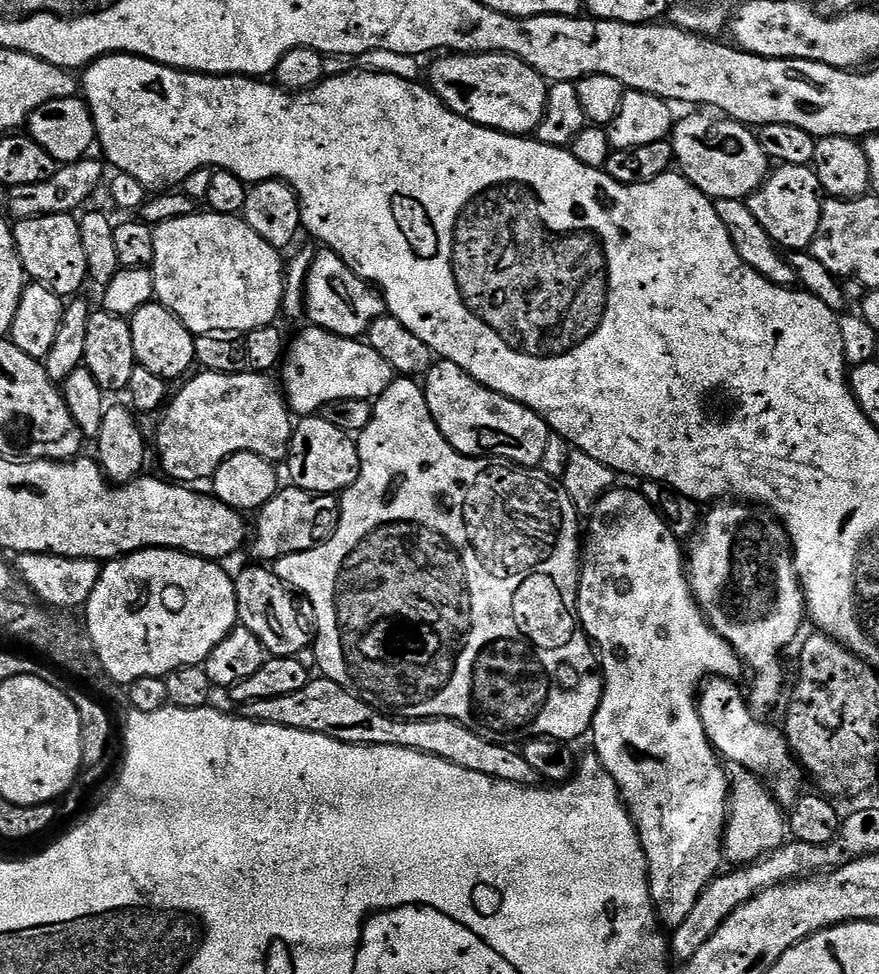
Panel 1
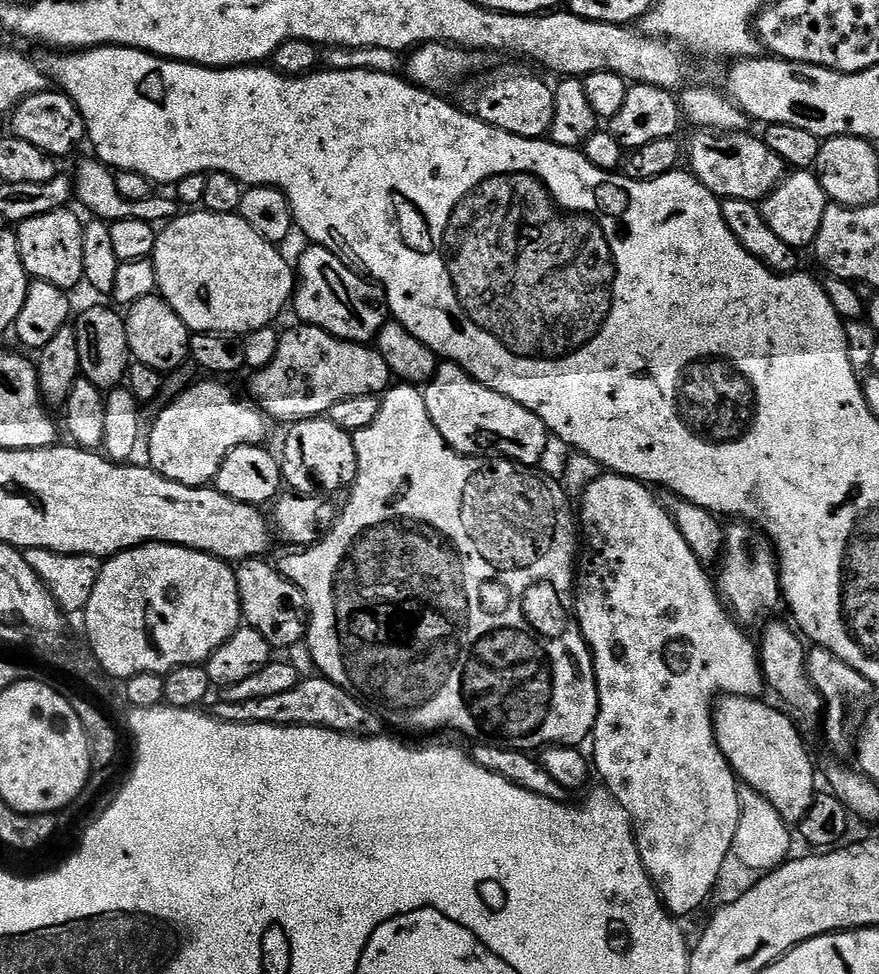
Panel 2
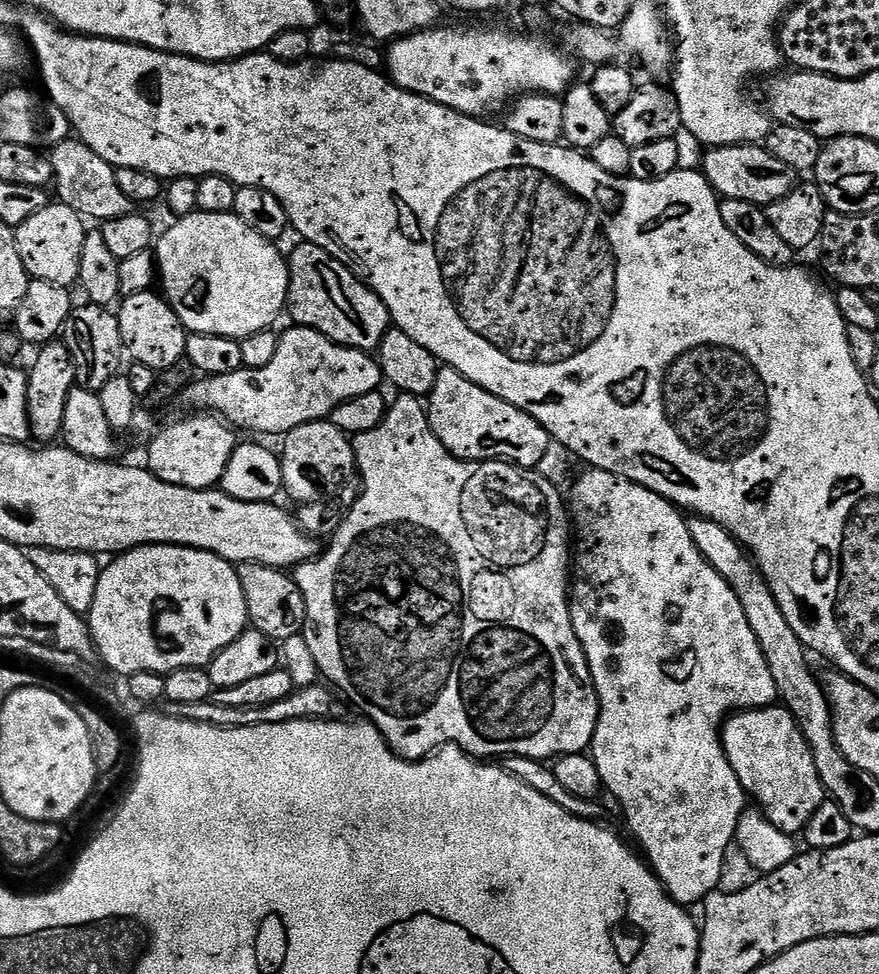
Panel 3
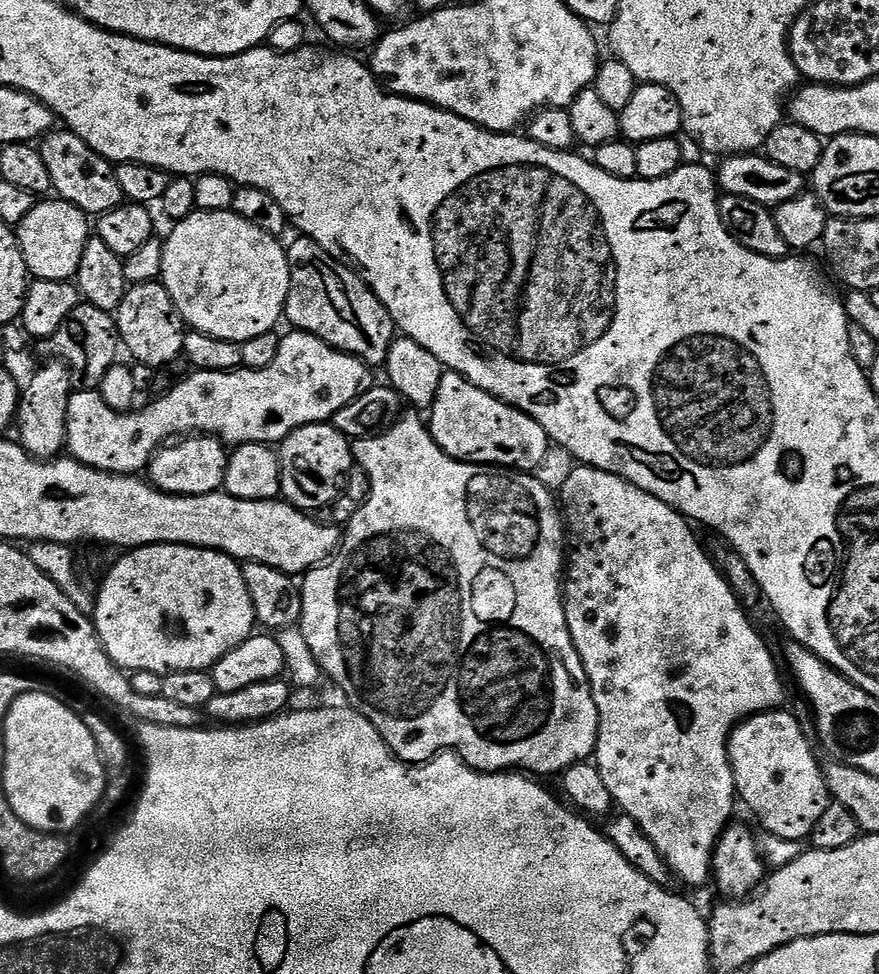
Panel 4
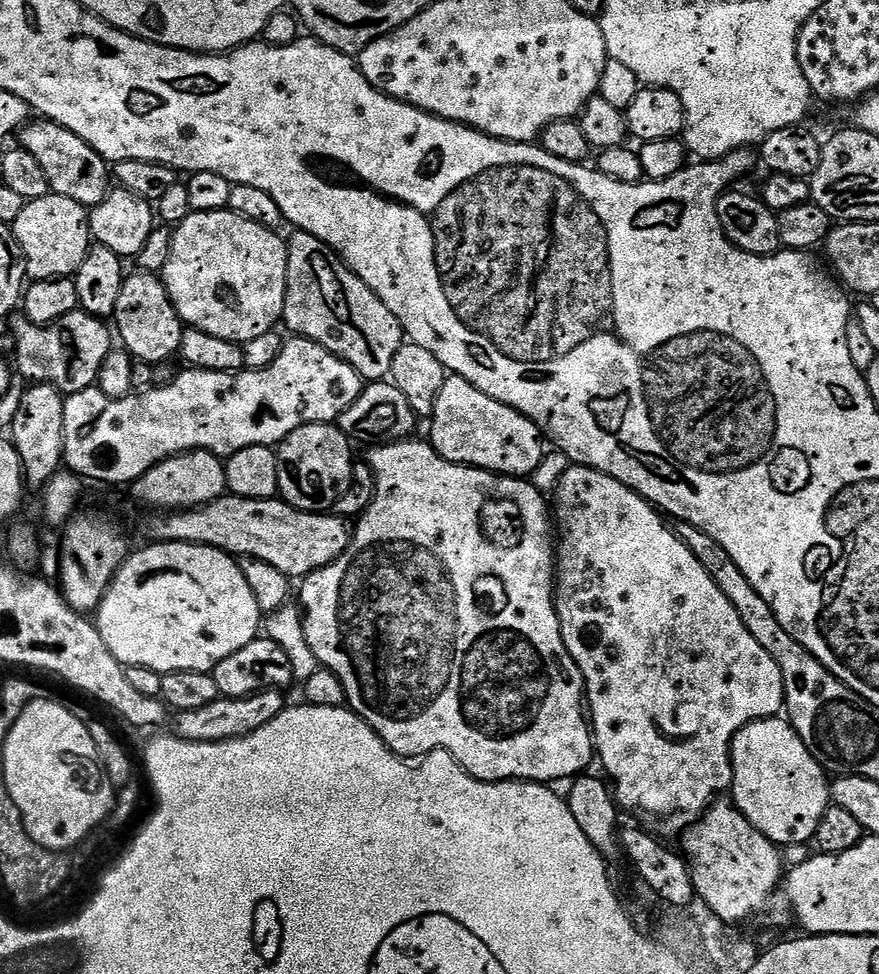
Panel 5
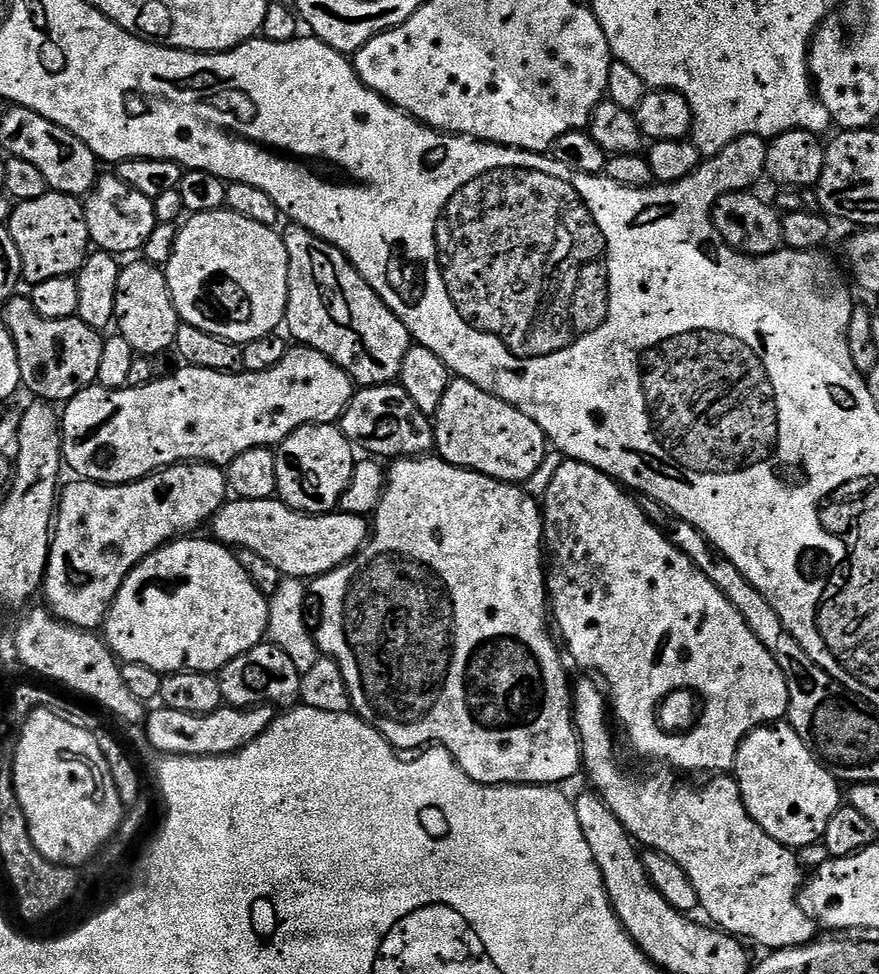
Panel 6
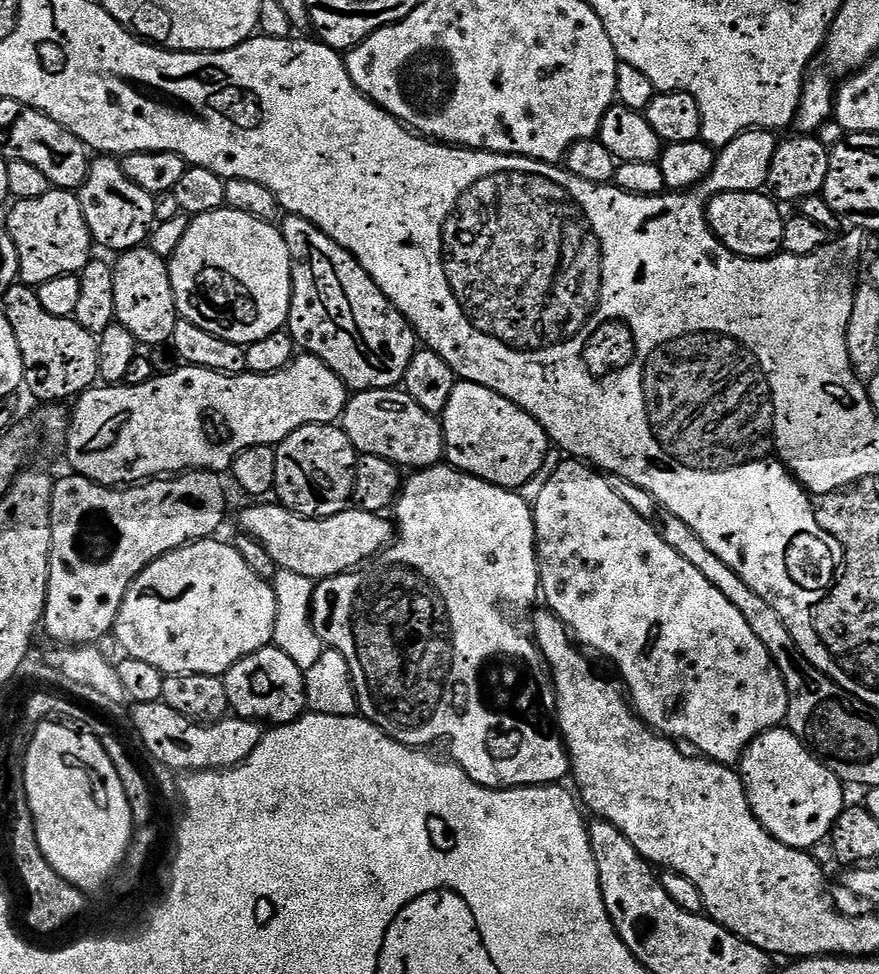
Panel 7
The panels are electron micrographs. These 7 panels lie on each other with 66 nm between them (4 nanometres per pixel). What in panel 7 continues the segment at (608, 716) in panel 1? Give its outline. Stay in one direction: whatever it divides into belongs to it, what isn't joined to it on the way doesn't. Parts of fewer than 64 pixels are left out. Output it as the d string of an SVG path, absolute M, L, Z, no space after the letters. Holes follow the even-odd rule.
M575 458L565 459L558 466L558 470L554 470L550 482L546 482L542 494L538 494L532 517L536 527L536 561L540 567L542 600L548 603L545 605L566 625L569 633L585 649L593 648L594 651L601 652L606 659L616 663L616 668L620 671L621 676L619 679L630 697L630 703L636 715L652 731L659 732L660 735L677 742L683 742L685 745L693 744L696 747L693 749L709 760L736 766L739 765L740 759L744 757L744 752L752 744L754 738L758 738L764 732L769 732L772 728L781 727L787 721L788 691L784 685L784 679L776 669L776 664L770 658L766 646L762 646L762 642L758 642L754 630L750 630L746 618L742 618L742 614L738 614L735 606L730 606L730 601L722 595L722 590L718 590L718 586L710 586L708 579L698 570L694 570L694 566L690 566L690 562L686 562L686 558L682 558L682 554L678 554L678 550L666 546L666 542L662 542L662 538L658 538L656 528L650 522L646 522L646 518L642 518L642 514L638 514L638 510L633 510L623 498L618 498L618 494L614 494L614 490L610 490L608 479L601 475L595 467Z

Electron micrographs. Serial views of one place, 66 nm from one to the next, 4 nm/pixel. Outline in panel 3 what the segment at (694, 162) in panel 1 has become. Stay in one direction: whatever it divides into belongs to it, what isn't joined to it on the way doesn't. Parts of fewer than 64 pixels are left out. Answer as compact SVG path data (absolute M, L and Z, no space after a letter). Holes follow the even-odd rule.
M735 144L725 148L710 148L703 153L702 171L708 179L708 185L717 196L725 200L741 200L751 204L767 206L778 202L786 194L797 187L798 174L786 162L778 162L767 147L754 144Z

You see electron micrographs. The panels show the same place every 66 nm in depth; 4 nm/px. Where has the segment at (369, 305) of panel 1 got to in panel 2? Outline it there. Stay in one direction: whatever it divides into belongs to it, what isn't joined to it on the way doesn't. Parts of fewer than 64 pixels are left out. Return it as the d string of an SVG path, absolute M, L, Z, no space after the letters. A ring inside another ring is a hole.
M308 246L300 256L300 265L295 265L294 308L295 304L300 324L312 324L352 344L371 345L382 326L390 320L386 297L375 283L369 282L330 250L315 246Z

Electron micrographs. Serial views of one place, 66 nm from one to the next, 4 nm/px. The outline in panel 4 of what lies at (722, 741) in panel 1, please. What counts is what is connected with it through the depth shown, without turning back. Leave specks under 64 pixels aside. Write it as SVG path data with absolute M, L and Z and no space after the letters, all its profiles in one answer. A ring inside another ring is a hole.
M784 711L761 712L758 716L749 716L743 724L737 724L728 739L728 757L732 763L737 797L742 801L743 807L745 804L760 819L763 831L769 836L801 842L800 840L807 841L811 837L814 825L818 823L818 818L822 818L830 797L824 781L824 768L812 753L813 741L810 736L808 741L799 722Z

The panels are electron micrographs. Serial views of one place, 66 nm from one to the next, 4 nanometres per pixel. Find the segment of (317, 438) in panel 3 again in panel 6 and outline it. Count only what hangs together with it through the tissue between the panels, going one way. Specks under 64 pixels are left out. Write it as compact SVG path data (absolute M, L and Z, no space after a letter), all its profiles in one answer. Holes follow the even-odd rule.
M304 424L280 441L275 453L278 466L276 491L289 508L310 516L322 516L339 509L340 499L351 485L358 456L352 441L346 439L336 424Z

